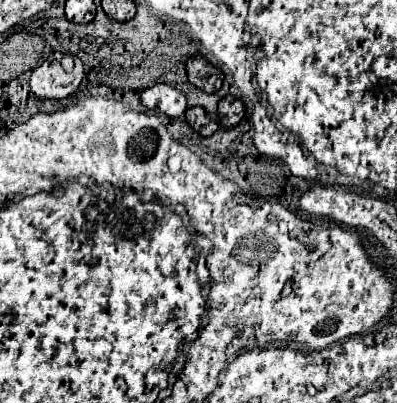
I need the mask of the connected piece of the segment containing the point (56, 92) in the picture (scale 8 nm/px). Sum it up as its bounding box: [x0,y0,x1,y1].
[31,52,85,98]

